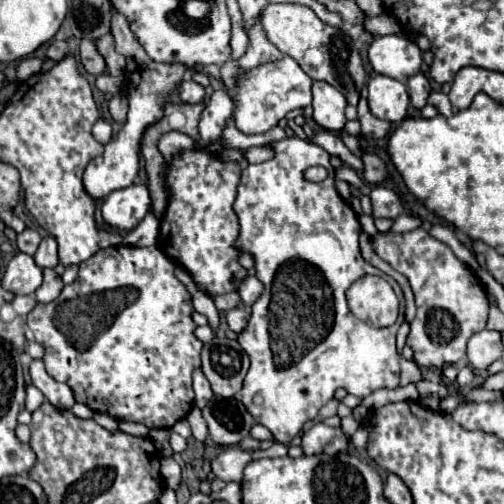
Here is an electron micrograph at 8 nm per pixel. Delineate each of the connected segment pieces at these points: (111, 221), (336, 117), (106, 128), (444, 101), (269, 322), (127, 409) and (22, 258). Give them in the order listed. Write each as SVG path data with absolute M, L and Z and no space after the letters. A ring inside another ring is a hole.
M131 185L113 191L101 205L101 215L107 225L119 231L131 231L149 211L151 199L145 185Z
M315 81L313 87L313 119L327 131L341 131L347 123L345 97L329 83Z
M99 119L99 121L93 125L93 137L95 137L99 143L107 145L107 143L111 141L111 125L109 125L107 121Z
M431 91L431 95L429 95L429 105L435 105L435 107L439 109L439 113L443 113L445 117L453 115L453 111L451 111L451 103L449 103L447 95L441 93L441 91Z
M299 137L271 143L275 157L271 161L249 165L237 189L235 213L239 217L239 239L237 247L243 253L255 257L255 269L259 281L265 285L263 295L253 303L251 319L239 333L239 345L249 355L251 367L243 381L242 389L234 396L245 405L257 423L273 433L273 439L289 445L291 439L303 429L303 423L315 419L319 409L333 399L337 387L345 387L355 397L367 397L375 389L399 387L399 355L397 355L396 333L405 321L405 299L401 287L389 275L381 273L359 253L359 221L353 209L339 197L333 177L335 169L329 163L327 151L307 143ZM311 165L323 165L329 175L321 183L309 183L303 179L303 169ZM363 275L379 275L387 279L400 302L397 321L386 328L363 325L345 301L345 291Z
M117 245L117 247L107 247L97 251L91 259L83 261L79 265L79 275L71 285L65 285L63 293L59 295L59 299L51 301L51 303L37 303L33 307L31 313L27 313L27 325L35 335L35 341L41 343L45 347L45 355L43 355L43 363L47 365L47 373L51 373L51 377L55 377L57 381L63 381L71 387L75 401L87 405L89 409L93 409L95 413L105 413L111 419L117 421L135 421L135 423L143 423L145 427L153 429L153 427L163 427L169 429L173 427L179 419L185 419L187 413L193 407L193 387L191 387L191 373L195 367L201 365L201 349L203 343L193 335L195 331L195 323L191 319L193 313L193 305L191 305L191 295L185 289L185 285L175 277L175 265L167 259L167 255L159 249L159 247L131 247L131 245ZM115 289L123 289L127 291L127 305L111 305L111 309L97 309L97 305L61 305L61 301L73 299L73 297L83 297L83 295L91 295L91 293L103 293L103 291L115 291ZM65 321L65 327L59 327L57 323Z
M15 253L7 263L1 285L13 295L33 295L43 281L43 271L35 265L31 255Z

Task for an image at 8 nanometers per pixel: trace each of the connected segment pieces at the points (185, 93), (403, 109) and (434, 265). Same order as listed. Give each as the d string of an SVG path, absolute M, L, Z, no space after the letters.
M183 79L177 91L179 91L179 99L183 103L201 103L205 97L205 89L199 83L195 83L193 79Z
M371 75L369 79L369 109L375 117L389 123L399 123L407 117L409 95L401 81L387 75Z
M421 227L407 233L377 235L373 237L373 249L395 271L403 273L413 287L417 315L413 319L407 345L415 351L415 363L419 367L441 369L447 363L463 359L469 337L485 329L489 313L487 293L481 289L477 277L445 243L431 237Z

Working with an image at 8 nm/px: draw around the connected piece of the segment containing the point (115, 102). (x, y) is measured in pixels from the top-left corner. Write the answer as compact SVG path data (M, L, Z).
M115 95L111 101L109 101L109 113L111 117L117 121L117 123L125 123L127 119L127 97L125 95Z

